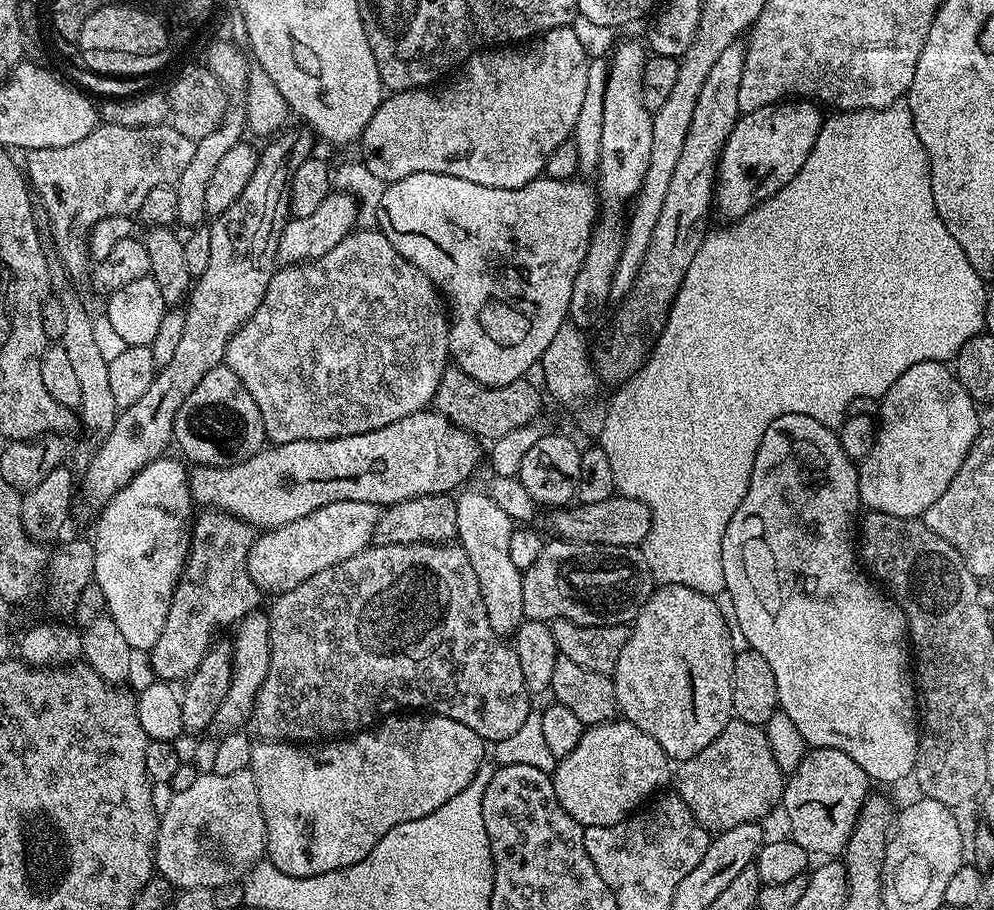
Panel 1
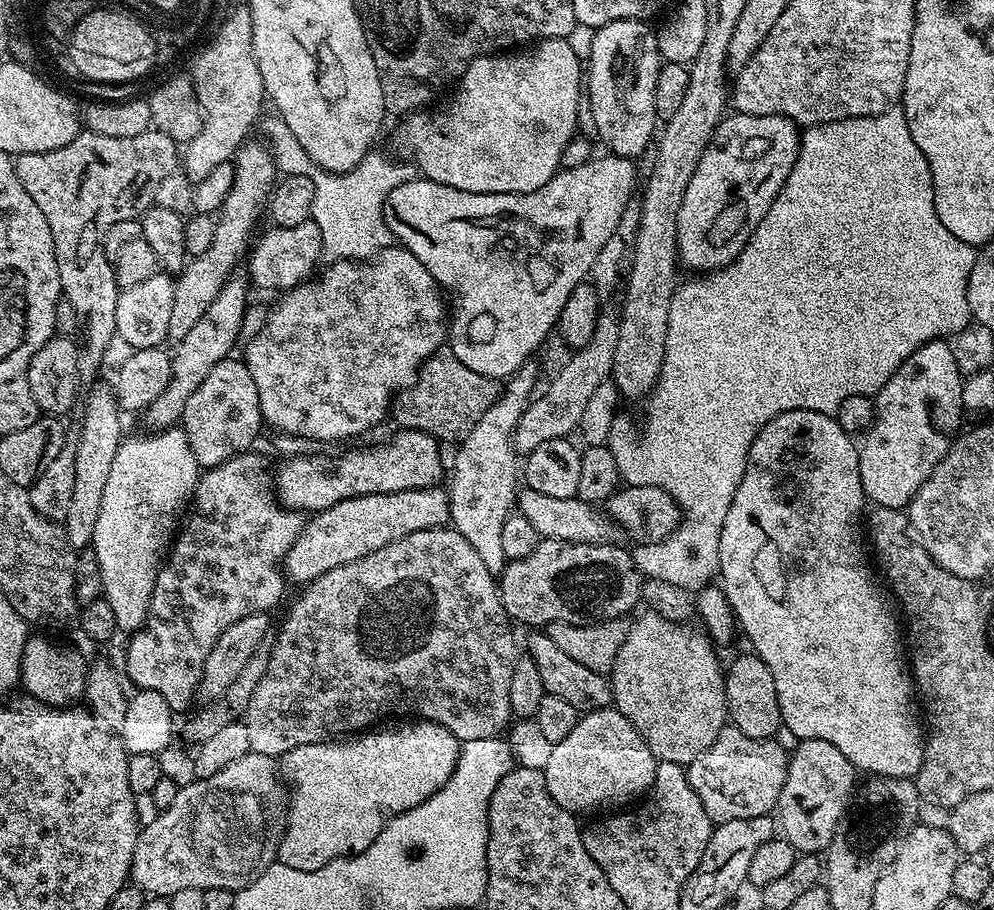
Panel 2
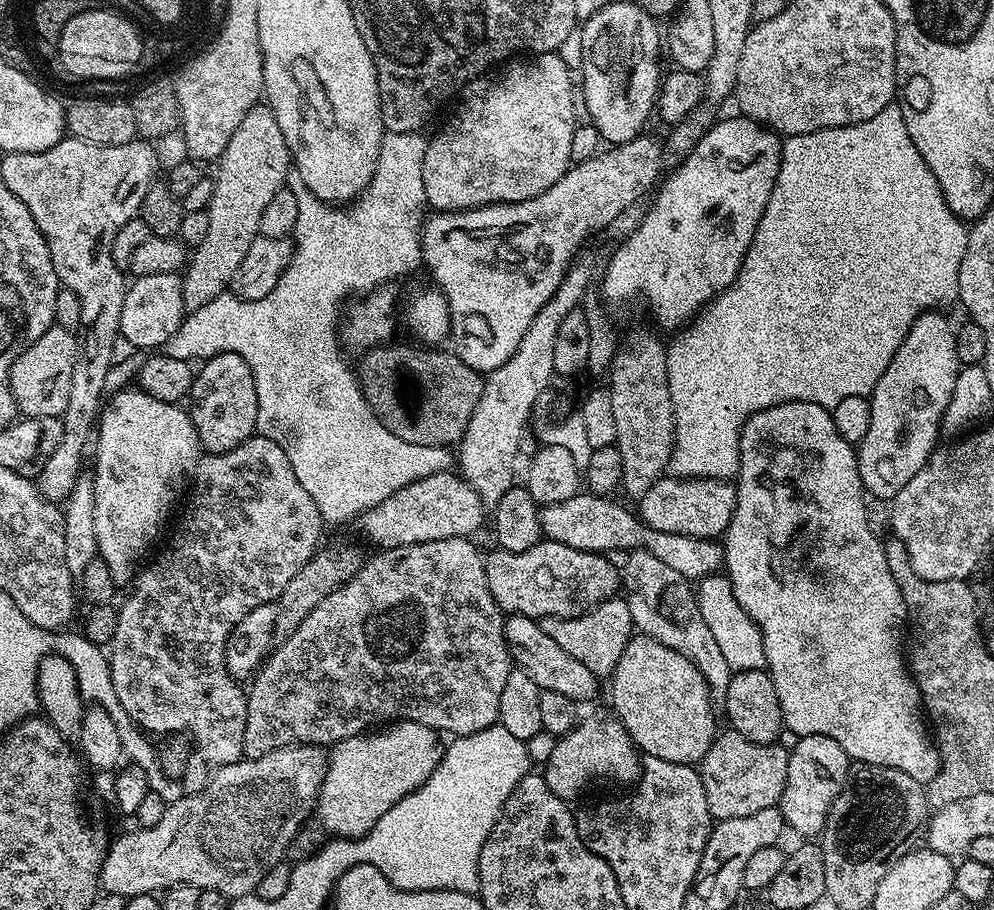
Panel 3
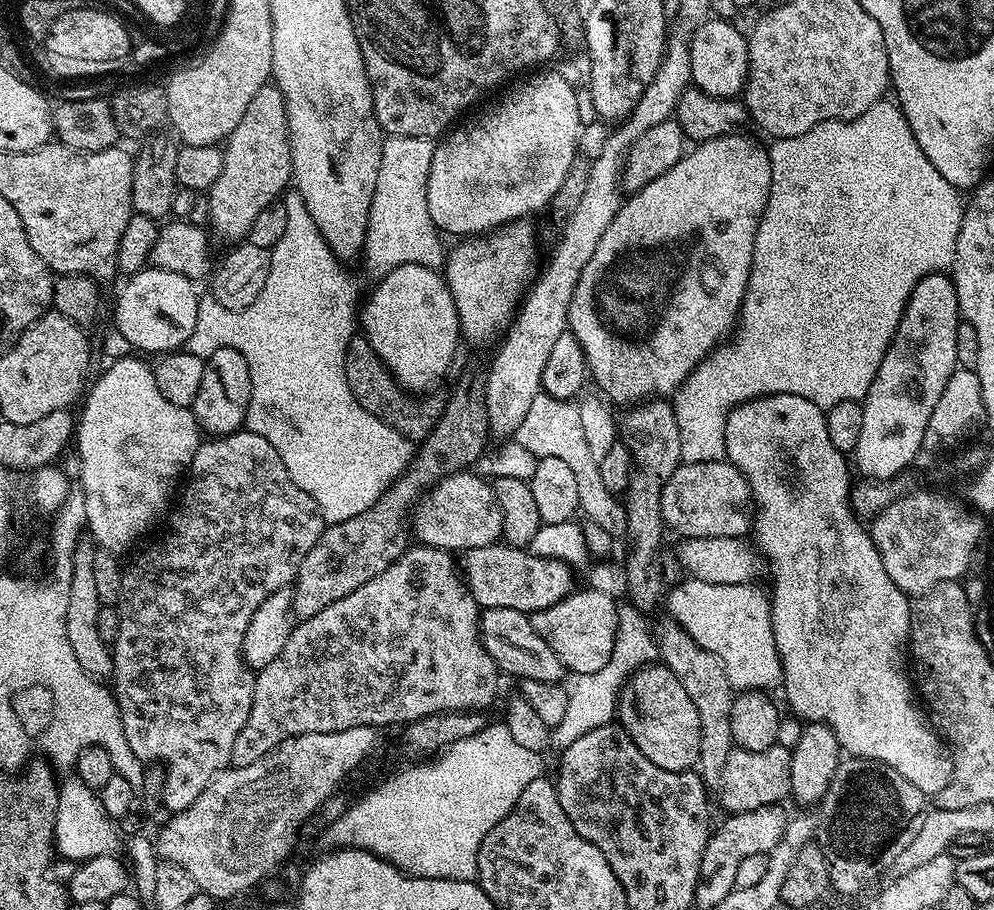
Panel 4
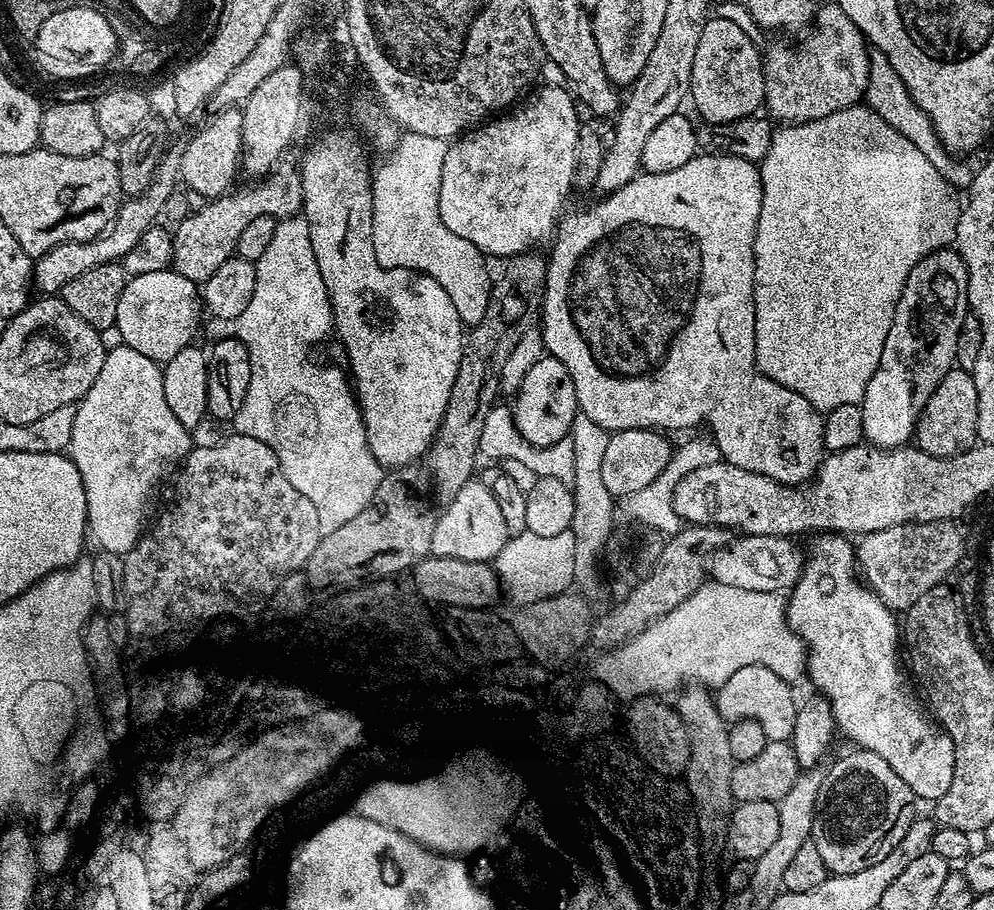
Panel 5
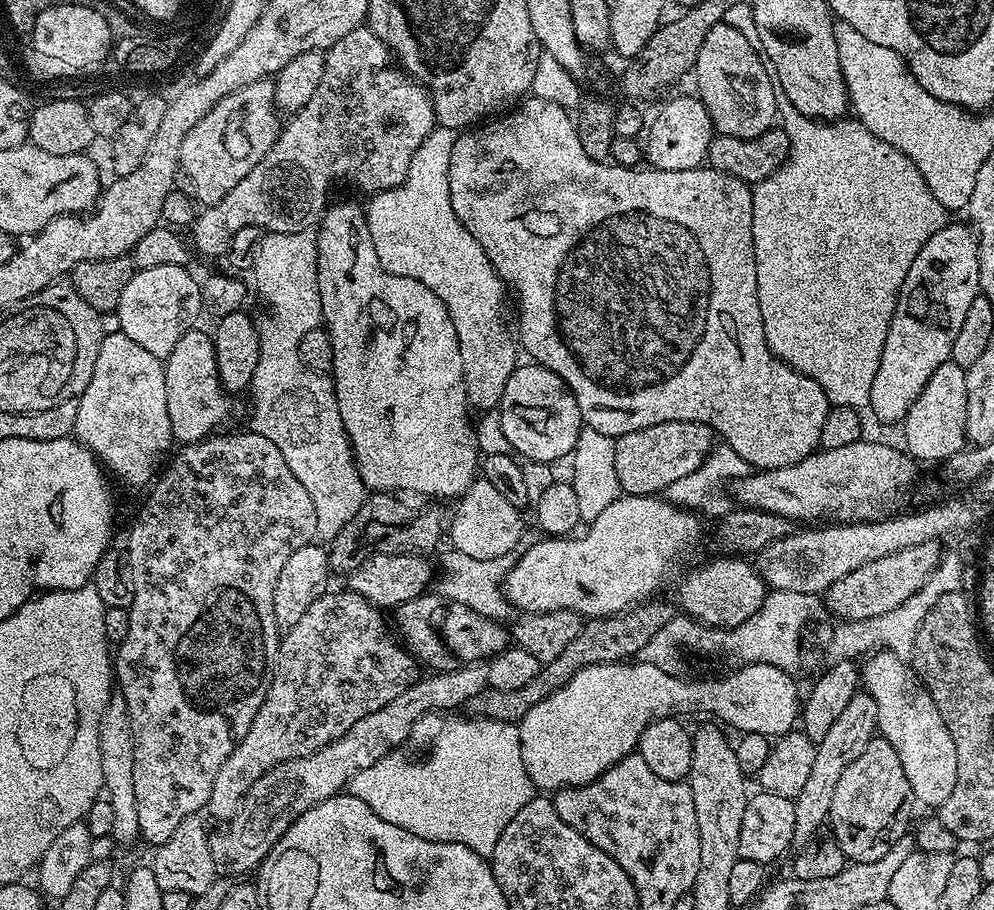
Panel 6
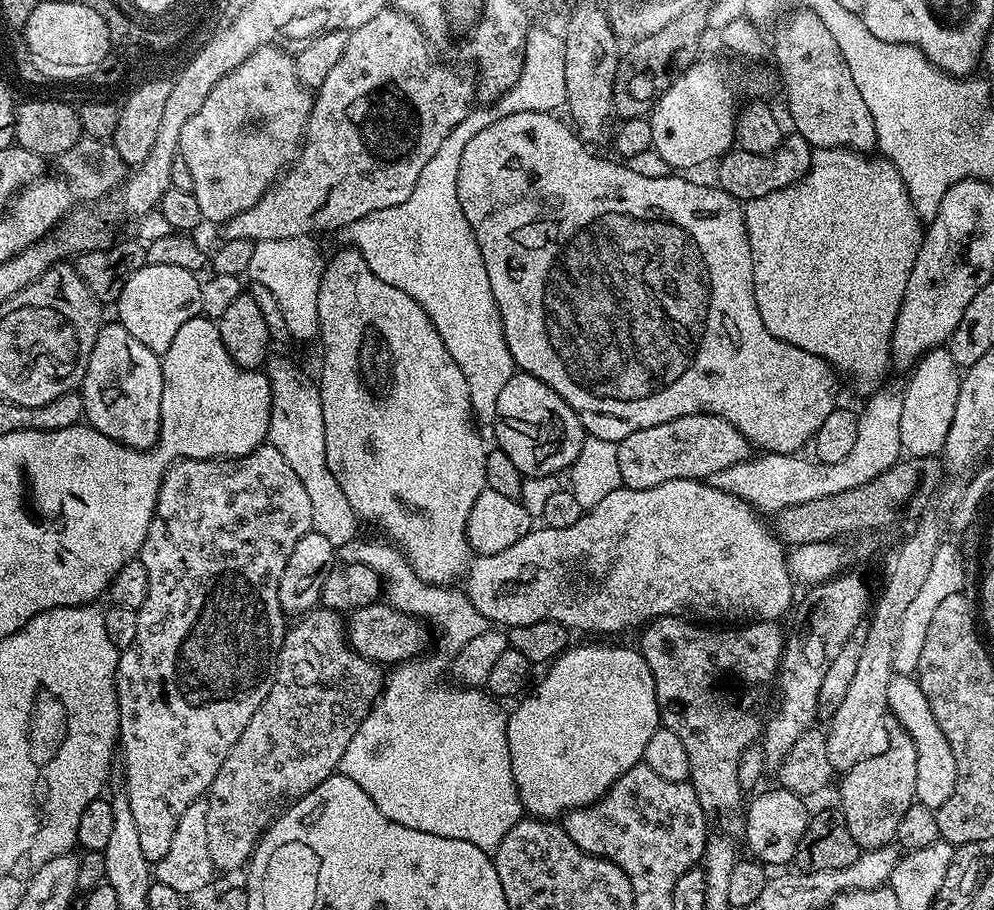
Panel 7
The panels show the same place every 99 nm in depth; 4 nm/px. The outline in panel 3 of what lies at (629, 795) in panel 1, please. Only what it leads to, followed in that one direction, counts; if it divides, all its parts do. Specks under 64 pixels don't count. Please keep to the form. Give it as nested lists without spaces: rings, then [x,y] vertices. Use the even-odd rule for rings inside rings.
[[[592,716],[581,719],[569,733],[557,739],[554,751],[542,766],[542,775],[554,794],[571,801],[594,780],[606,780],[616,784],[635,783],[640,776],[642,758],[639,749],[614,716]]]

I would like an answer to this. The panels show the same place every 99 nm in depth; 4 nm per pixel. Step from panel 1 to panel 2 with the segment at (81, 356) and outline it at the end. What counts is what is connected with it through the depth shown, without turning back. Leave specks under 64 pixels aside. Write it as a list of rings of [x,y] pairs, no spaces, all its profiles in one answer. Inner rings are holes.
[[[93,383],[84,400],[84,425],[74,439],[74,490],[70,497],[70,510],[62,522],[73,549],[84,550],[92,543],[94,522],[98,522],[98,510],[102,510],[102,490],[106,490],[106,478],[110,478],[110,462],[122,439],[120,433],[120,401],[117,400],[111,383]]]

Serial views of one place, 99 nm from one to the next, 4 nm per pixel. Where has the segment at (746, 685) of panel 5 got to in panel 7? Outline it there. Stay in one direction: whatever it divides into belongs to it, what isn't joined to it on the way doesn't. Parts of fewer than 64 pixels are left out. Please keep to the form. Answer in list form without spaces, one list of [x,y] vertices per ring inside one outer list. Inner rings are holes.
[[[584,644],[581,648],[572,646],[561,652],[551,664],[547,665],[545,672],[548,673],[541,678],[536,692],[529,691],[519,701],[520,705],[508,712],[508,745],[510,746],[510,762],[514,770],[514,782],[525,813],[532,818],[560,818],[570,810],[584,808],[587,804],[593,804],[595,800],[605,796],[616,779],[626,774],[626,770],[630,770],[643,761],[646,742],[650,742],[650,734],[654,734],[656,729],[661,727],[660,707],[656,697],[654,678],[650,674],[650,666],[644,660],[643,654],[635,647],[611,648],[608,644]]]

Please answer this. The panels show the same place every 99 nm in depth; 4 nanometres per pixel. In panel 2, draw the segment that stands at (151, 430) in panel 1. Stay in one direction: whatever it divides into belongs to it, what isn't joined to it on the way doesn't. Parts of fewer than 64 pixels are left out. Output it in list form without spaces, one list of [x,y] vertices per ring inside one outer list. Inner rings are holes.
[[[229,278],[222,286],[222,290],[218,290],[218,296],[214,298],[214,302],[210,302],[206,314],[202,314],[198,322],[194,322],[190,334],[175,341],[173,348],[176,349],[171,349],[170,352],[172,358],[170,382],[166,390],[162,390],[162,394],[158,394],[158,398],[154,398],[154,402],[150,402],[150,406],[142,413],[142,419],[152,427],[149,429],[163,430],[179,425],[186,410],[186,402],[190,402],[190,394],[194,394],[194,390],[202,386],[202,378],[206,378],[206,374],[210,374],[210,370],[214,370],[218,362],[229,359],[231,352],[228,351],[235,346],[236,339],[241,339],[244,313],[250,307],[248,301],[250,284],[247,279],[236,279]]]

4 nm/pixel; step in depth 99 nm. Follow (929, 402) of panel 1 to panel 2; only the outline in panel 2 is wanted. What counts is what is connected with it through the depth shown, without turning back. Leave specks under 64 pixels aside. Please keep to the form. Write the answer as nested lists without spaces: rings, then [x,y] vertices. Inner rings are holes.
[[[941,338],[931,340],[930,343],[914,350],[914,354],[910,354],[910,358],[906,358],[902,366],[898,366],[895,374],[880,387],[874,397],[876,417],[863,437],[864,444],[862,440],[859,445],[862,486],[865,497],[873,505],[907,509],[914,494],[918,494],[920,487],[930,478],[930,474],[951,448],[953,437],[961,431],[963,386],[964,380],[958,370],[958,362],[954,362],[952,345],[947,339]]]

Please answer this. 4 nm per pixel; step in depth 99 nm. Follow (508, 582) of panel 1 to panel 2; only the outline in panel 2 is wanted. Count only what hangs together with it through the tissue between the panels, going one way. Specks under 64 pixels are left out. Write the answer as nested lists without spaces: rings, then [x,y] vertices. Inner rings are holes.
[[[529,362],[512,373],[507,383],[503,385],[500,397],[494,402],[494,406],[490,406],[490,410],[486,410],[486,414],[482,414],[478,426],[474,426],[474,430],[470,430],[470,434],[466,434],[466,438],[459,441],[457,448],[460,449],[456,452],[456,461],[453,464],[451,461],[450,479],[446,484],[451,527],[456,528],[458,534],[462,534],[462,538],[466,538],[466,542],[470,542],[470,546],[474,546],[478,558],[482,558],[482,562],[486,562],[486,570],[490,570],[494,574],[503,572],[506,563],[502,554],[502,526],[506,526],[506,518],[514,511],[518,497],[518,460],[516,464],[518,453],[516,445],[512,442],[512,435],[516,429],[518,418],[522,418],[526,406],[537,391],[534,365],[535,363]]]

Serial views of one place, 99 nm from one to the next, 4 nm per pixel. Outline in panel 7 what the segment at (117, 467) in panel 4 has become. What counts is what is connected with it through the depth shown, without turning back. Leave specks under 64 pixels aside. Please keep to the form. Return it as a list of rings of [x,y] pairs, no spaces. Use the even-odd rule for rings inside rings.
[[[120,323],[104,324],[98,338],[94,342],[94,350],[90,350],[90,362],[86,366],[86,374],[82,385],[84,398],[84,415],[87,423],[106,438],[117,440],[127,448],[147,450],[156,447],[160,439],[160,419],[162,418],[162,366],[161,357],[157,353],[146,350],[130,330]]]

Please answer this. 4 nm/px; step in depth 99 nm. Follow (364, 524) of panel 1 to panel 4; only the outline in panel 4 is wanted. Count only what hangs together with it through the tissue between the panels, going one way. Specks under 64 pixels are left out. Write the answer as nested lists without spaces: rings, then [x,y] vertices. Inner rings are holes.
[[[465,470],[442,478],[415,505],[414,536],[421,545],[460,554],[470,548],[490,546],[503,537],[500,535],[505,535],[504,515],[492,493],[492,485],[474,473]]]

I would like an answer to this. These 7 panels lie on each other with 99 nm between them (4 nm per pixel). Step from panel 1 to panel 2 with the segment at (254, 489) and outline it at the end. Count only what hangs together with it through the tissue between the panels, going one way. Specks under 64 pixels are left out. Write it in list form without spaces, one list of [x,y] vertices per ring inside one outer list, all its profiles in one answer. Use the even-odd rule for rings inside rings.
[[[405,428],[397,433],[385,444],[352,448],[333,460],[305,454],[289,455],[285,459],[288,461],[274,472],[277,500],[285,508],[294,508],[301,514],[315,514],[343,500],[353,500],[356,496],[437,487],[446,476],[446,460],[444,464],[440,457],[441,441],[428,432],[413,428]]]

